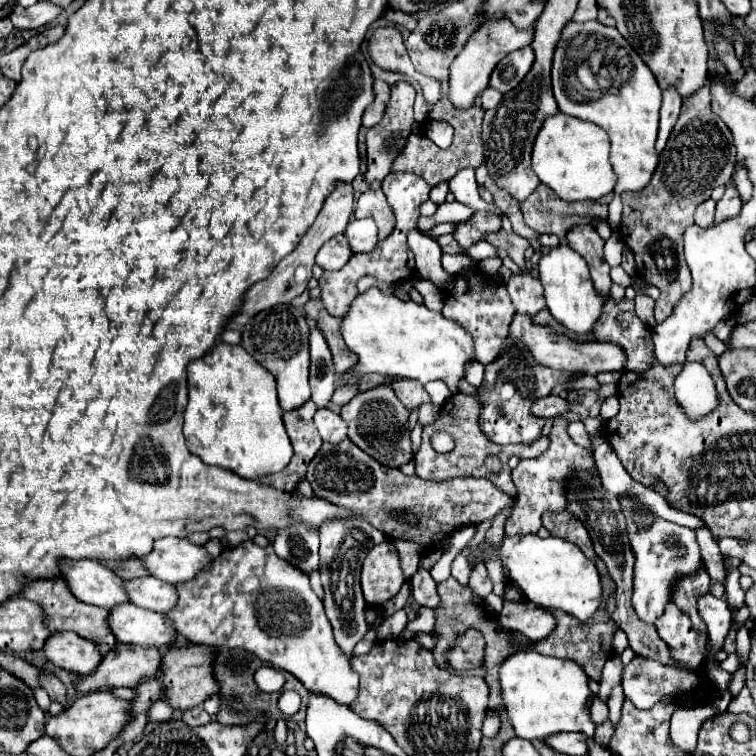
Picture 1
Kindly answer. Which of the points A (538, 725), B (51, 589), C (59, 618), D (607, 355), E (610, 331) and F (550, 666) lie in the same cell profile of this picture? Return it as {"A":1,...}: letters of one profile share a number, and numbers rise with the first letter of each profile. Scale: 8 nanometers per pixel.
{"A":1,"B":2,"C":2,"D":3,"E":4,"F":1}

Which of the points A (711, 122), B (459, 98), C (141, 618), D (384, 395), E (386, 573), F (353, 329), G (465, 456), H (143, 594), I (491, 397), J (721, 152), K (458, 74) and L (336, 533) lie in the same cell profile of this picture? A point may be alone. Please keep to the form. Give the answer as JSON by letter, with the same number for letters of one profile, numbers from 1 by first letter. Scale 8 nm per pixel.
{"A":1,"B":2,"C":3,"D":4,"E":5,"F":6,"G":7,"H":8,"I":9,"J":1,"K":2,"L":10}

